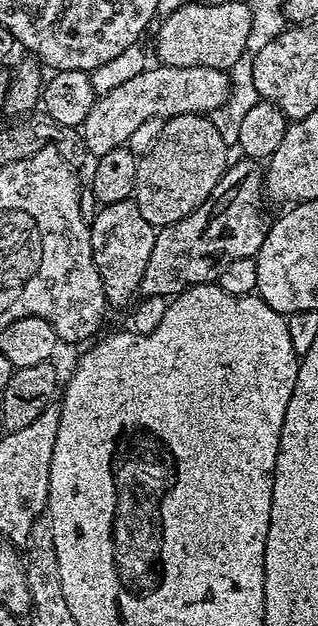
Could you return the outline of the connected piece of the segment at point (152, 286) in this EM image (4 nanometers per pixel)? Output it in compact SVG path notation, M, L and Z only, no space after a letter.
M241 159L235 163L227 164L224 175L220 179L220 183L216 183L216 187L212 187L212 195L200 207L196 207L196 211L192 211L192 215L188 215L184 219L180 219L174 225L161 226L154 234L154 246L152 247L152 255L148 259L148 267L144 271L144 279L142 280L141 292L147 297L152 295L160 295L167 299L173 299L179 293L184 292L186 289L192 288L193 285L209 285L212 281L212 269L210 273L210 257L222 257L244 259L245 257L257 257L260 247L266 238L266 230L268 228L268 220L266 221L266 213L262 210L262 195L264 199L264 169L257 160L254 159Z

